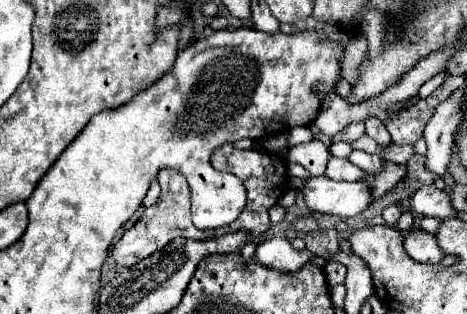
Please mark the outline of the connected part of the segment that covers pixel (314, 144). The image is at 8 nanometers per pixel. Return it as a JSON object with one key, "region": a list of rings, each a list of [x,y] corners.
{"region":[[[312,140],[312,142],[298,144],[298,146],[290,148],[290,152],[288,152],[288,162],[302,164],[312,176],[324,176],[328,156],[332,156],[330,150],[328,150],[322,142]]]}

